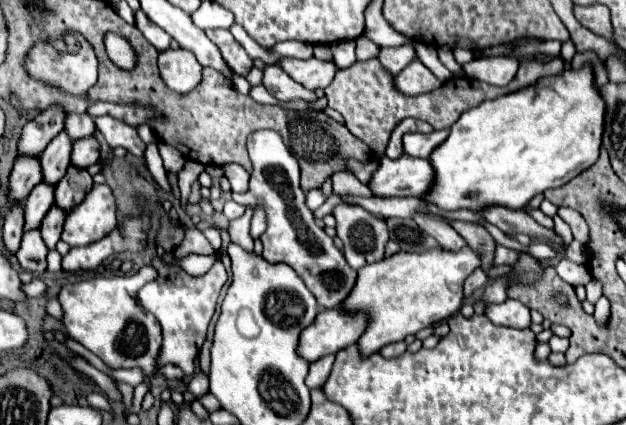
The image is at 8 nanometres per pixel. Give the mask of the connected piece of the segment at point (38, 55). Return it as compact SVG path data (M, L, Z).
M80 34L76 36L82 44L82 50L76 50L74 54L58 54L52 44L46 44L46 42L38 42L30 54L28 54L28 60L26 60L26 68L30 72L32 78L36 80L42 80L46 84L52 84L52 86L58 86L70 94L76 94L76 96L82 96L86 94L88 86L94 84L94 76L96 76L96 56L94 56L94 50L92 46L88 44L88 40L84 40Z

